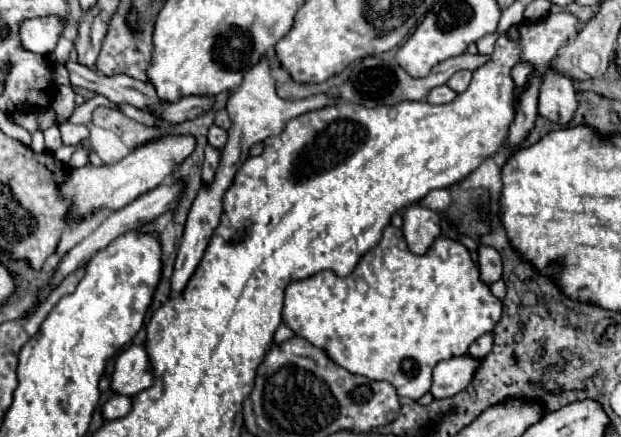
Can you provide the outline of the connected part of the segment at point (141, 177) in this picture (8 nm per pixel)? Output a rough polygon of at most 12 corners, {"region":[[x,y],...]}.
{"region":[[167,136],[113,166],[71,168],[71,216],[123,208],[171,180],[195,138]]}

